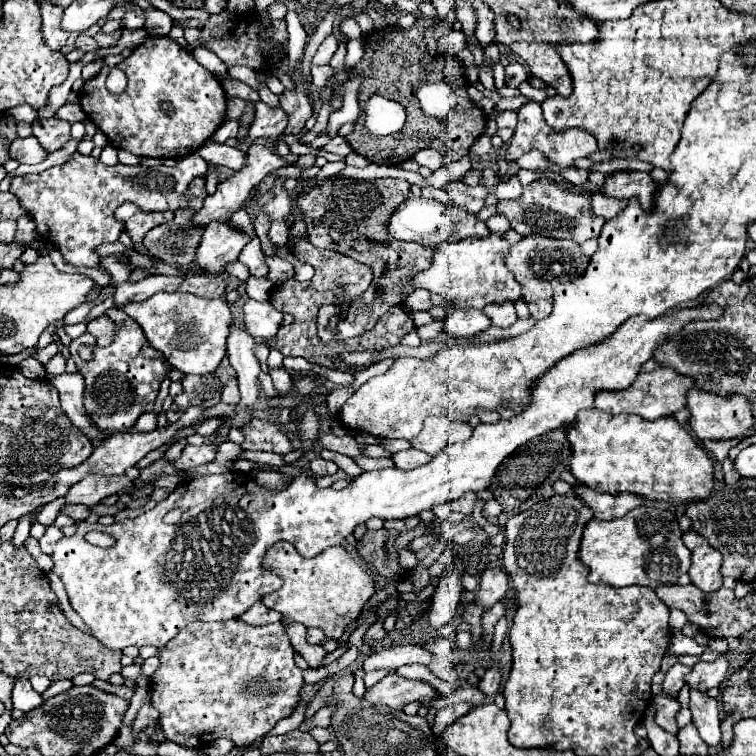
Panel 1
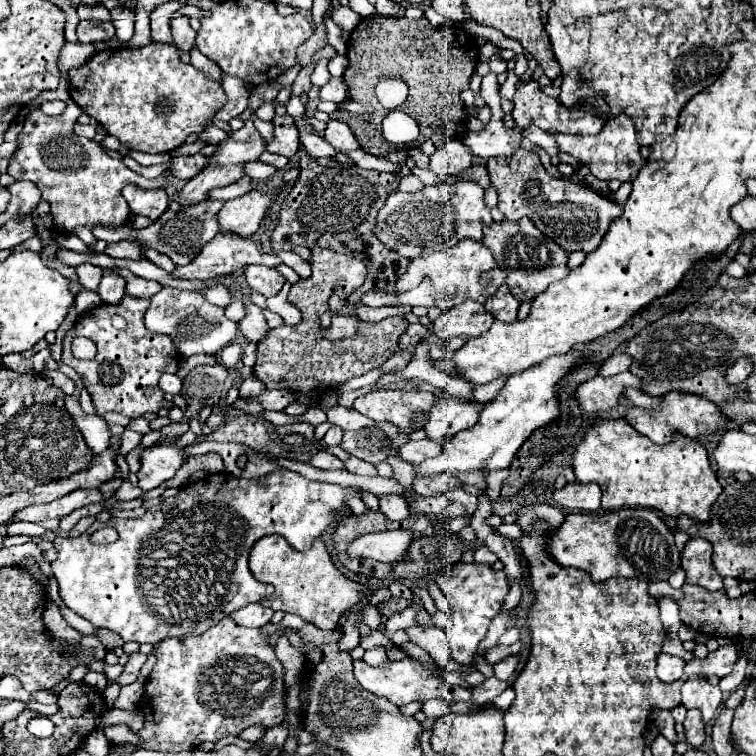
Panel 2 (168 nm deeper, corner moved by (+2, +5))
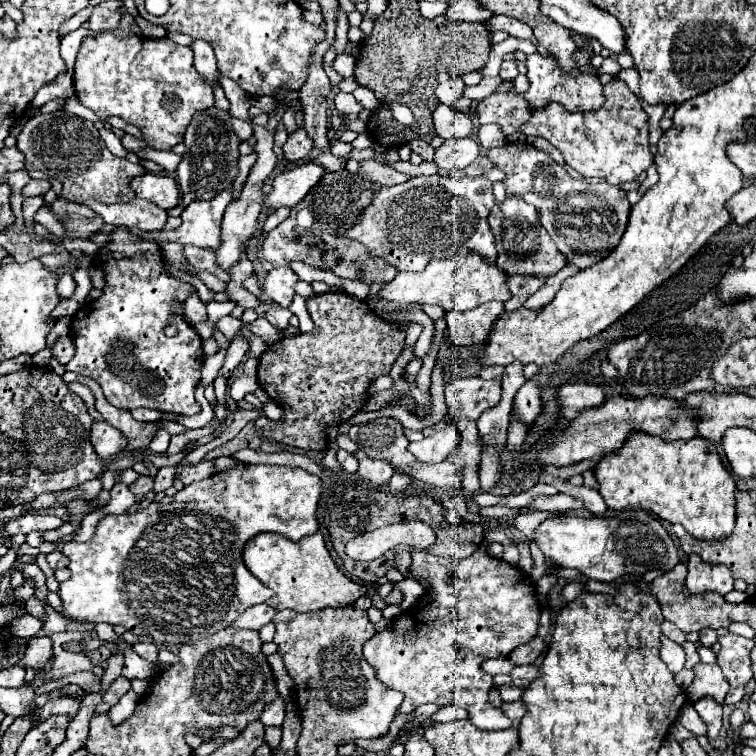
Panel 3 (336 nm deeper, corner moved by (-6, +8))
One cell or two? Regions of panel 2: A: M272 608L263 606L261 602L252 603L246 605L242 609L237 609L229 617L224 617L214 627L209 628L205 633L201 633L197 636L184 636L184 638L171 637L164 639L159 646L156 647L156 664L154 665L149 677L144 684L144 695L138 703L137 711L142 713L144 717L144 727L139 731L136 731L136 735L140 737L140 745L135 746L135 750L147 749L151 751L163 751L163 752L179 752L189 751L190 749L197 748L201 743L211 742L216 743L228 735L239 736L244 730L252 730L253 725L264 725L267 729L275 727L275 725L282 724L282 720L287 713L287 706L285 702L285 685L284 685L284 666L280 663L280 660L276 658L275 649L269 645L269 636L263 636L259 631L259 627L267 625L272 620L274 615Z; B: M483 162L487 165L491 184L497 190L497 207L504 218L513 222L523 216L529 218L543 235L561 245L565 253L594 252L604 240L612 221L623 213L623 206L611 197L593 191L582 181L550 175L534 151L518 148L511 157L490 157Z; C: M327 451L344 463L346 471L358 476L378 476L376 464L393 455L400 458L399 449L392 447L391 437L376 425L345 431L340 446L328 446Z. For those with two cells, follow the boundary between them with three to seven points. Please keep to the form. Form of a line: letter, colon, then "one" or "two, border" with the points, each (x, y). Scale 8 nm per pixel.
A: two, border (229, 617), (238, 625), (258, 629)
B: one
C: two, border (339, 447), (370, 462), (374, 466)

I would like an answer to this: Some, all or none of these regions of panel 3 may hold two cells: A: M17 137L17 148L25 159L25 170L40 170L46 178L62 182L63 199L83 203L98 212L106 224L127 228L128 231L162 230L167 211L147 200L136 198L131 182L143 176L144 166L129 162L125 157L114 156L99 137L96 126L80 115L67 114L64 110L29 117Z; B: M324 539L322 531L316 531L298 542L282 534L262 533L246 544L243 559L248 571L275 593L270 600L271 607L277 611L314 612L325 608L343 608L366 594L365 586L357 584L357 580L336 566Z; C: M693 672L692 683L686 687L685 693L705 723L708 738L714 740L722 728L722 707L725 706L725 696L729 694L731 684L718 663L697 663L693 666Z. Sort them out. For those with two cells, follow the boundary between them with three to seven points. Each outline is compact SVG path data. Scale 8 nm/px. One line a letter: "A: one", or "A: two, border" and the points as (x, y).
A: two, border (135, 198), (125, 202), (109, 204), (95, 199), (88, 199), (83, 203)
B: one
C: two, border (692, 702), (707, 695), (721, 707)

